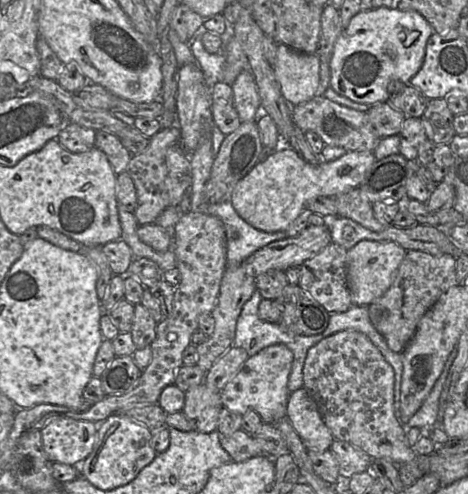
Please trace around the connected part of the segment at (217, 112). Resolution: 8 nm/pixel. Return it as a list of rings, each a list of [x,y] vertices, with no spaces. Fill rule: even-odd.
[[[223,82],[212,86],[212,119],[225,136],[234,132],[241,123],[234,106],[232,88]]]

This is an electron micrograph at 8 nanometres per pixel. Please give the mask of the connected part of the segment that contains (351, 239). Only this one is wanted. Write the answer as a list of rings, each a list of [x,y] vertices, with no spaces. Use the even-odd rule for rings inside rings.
[[[323,216],[325,225],[329,228],[332,242],[346,250],[351,249],[361,240],[382,241],[378,232],[369,230],[349,218],[338,216]]]

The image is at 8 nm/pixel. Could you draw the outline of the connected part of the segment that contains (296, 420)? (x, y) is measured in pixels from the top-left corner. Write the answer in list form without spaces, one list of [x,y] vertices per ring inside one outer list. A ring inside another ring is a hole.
[[[305,388],[290,393],[287,418],[308,451],[324,452],[334,440],[324,423],[318,407]]]

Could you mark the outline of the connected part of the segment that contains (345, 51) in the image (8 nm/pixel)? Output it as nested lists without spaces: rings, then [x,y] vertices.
[[[380,7],[359,12],[335,42],[330,59],[330,87],[354,102],[368,105],[388,102],[389,83],[395,80],[409,83],[423,64],[427,41],[433,33],[428,21],[413,10]]]

